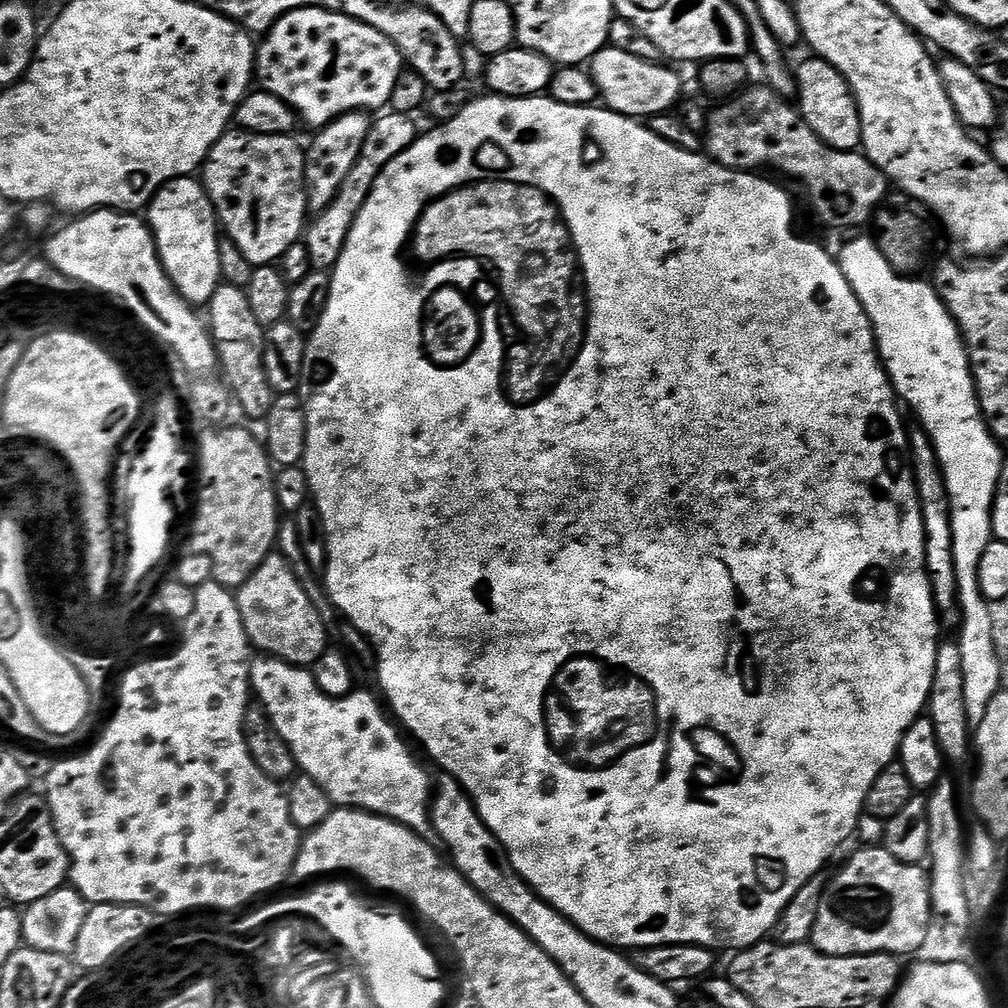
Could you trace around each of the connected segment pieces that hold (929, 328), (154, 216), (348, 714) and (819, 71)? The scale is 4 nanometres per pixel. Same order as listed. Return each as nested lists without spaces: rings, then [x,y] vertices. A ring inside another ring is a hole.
[[[871,235],[860,236],[852,240],[844,249],[838,252],[838,263],[842,274],[846,274],[846,282],[854,290],[858,302],[866,310],[876,334],[876,350],[889,381],[896,390],[896,395],[905,405],[916,411],[920,419],[919,427],[928,433],[932,441],[938,462],[942,466],[942,474],[946,478],[946,490],[950,494],[950,510],[952,511],[952,537],[954,538],[954,574],[958,582],[960,595],[960,623],[958,643],[962,650],[962,682],[966,682],[966,718],[968,726],[976,729],[986,718],[986,706],[990,706],[993,698],[1002,691],[1000,684],[1000,666],[1002,659],[994,646],[994,627],[990,622],[988,603],[978,586],[978,562],[982,562],[982,554],[986,546],[991,544],[992,534],[992,503],[996,497],[996,487],[1000,481],[1006,460],[1002,453],[1002,445],[992,436],[984,415],[980,409],[980,400],[976,396],[976,383],[972,381],[972,366],[968,363],[968,349],[964,346],[964,338],[956,319],[948,312],[947,306],[941,302],[935,287],[927,279],[909,278],[901,275],[885,263],[882,250]]]
[[[179,176],[163,184],[146,209],[146,223],[156,237],[160,261],[178,294],[193,306],[210,303],[222,283],[218,262],[222,232],[203,183],[192,176]]]
[[[269,655],[253,659],[250,688],[255,699],[256,696],[260,699],[257,700],[259,707],[266,710],[278,734],[282,734],[286,746],[290,746],[290,754],[294,754],[297,769],[303,775],[314,778],[314,782],[318,782],[318,786],[326,790],[333,805],[360,808],[363,812],[373,812],[376,816],[388,816],[422,837],[433,835],[430,809],[434,780],[428,777],[427,770],[416,761],[415,754],[400,737],[401,729],[390,719],[385,705],[379,699],[376,701],[370,693],[360,690],[353,690],[349,696],[328,696],[318,687],[307,667],[288,664],[285,660],[277,660]]]
[[[811,59],[802,61],[800,69],[797,67],[794,72],[800,115],[826,146],[839,152],[857,151],[862,145],[862,122],[852,88],[830,62]]]

